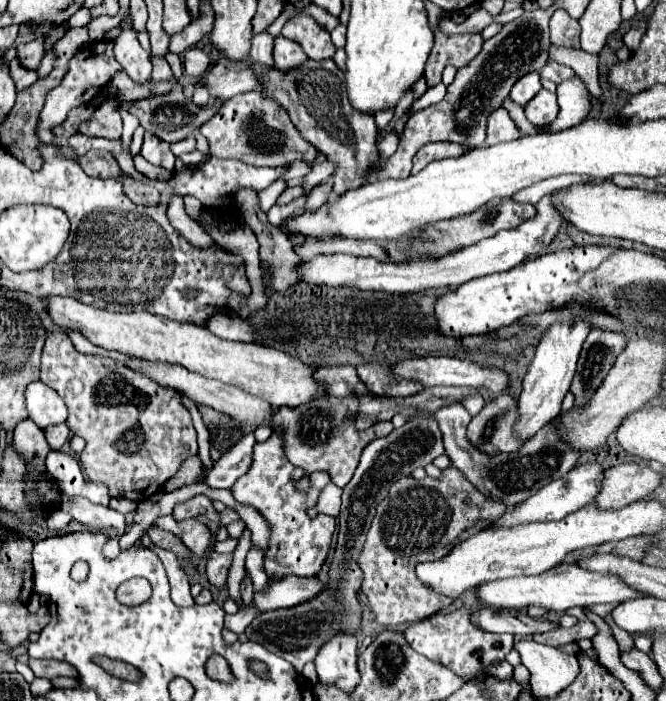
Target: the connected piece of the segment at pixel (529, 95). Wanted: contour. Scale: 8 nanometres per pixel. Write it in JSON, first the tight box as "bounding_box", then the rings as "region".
{"bounding_box":[511,73,541,107],"region":[[[529,73],[525,77],[521,77],[513,89],[511,89],[511,101],[519,107],[525,107],[537,93],[541,91],[541,79],[539,79],[539,73]]]}

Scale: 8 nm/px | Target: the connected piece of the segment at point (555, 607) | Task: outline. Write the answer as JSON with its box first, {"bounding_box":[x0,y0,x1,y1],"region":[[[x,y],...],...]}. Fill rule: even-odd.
{"bounding_box":[477,563,641,611],"region":[[[561,563],[541,575],[535,577],[513,577],[513,579],[499,579],[491,583],[479,585],[477,591],[479,599],[495,609],[525,609],[531,605],[541,605],[549,611],[567,611],[569,607],[585,607],[595,603],[623,603],[627,599],[637,599],[641,593],[637,589],[625,585],[621,577],[609,573],[597,573],[589,569],[581,569],[577,565]]]}

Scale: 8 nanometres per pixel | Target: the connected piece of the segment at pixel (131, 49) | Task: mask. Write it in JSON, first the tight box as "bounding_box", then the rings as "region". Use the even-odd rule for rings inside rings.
{"bounding_box":[115,19,151,85],"region":[[[129,19],[121,23],[121,35],[115,39],[115,59],[137,85],[151,81],[149,53],[139,45],[137,33],[129,27]]]}

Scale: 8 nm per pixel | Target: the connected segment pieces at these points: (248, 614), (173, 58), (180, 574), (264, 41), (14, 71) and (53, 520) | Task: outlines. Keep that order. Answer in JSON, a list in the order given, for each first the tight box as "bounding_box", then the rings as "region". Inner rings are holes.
[{"bounding_box":[225,607,255,635],"region":[[[245,607],[243,611],[239,611],[239,613],[235,613],[235,615],[225,615],[225,627],[231,629],[233,633],[241,635],[241,633],[245,633],[245,629],[247,629],[249,623],[253,621],[253,617],[255,617],[255,609]]]},{"bounding_box":[165,53,184,79],"region":[[[167,53],[165,55],[165,59],[170,64],[174,77],[179,79],[182,76],[184,70],[183,63],[179,55],[175,53]]]},{"bounding_box":[149,545,195,607],"region":[[[151,545],[149,549],[157,553],[157,557],[161,559],[161,563],[167,569],[167,577],[169,577],[169,583],[171,583],[171,601],[177,607],[191,607],[191,605],[195,605],[193,597],[189,593],[189,579],[187,579],[183,567],[181,567],[177,555],[171,553],[171,551],[165,551],[165,549],[157,547],[157,545]]]},{"bounding_box":[251,33,275,65],"region":[[[259,33],[259,35],[253,35],[253,47],[251,47],[251,57],[253,61],[259,61],[263,65],[273,65],[273,57],[271,57],[271,51],[273,51],[273,41],[275,37],[269,35],[269,33]]]},{"bounding_box":[9,59,37,91],"region":[[[13,59],[13,61],[9,63],[9,75],[13,77],[13,81],[15,81],[15,85],[17,85],[17,91],[23,89],[23,87],[29,87],[31,83],[37,81],[37,73],[23,69],[17,59]]]},{"bounding_box":[47,510,71,531],"region":[[[52,510],[51,515],[47,517],[47,527],[51,531],[63,531],[71,523],[71,515],[59,510]]]}]

